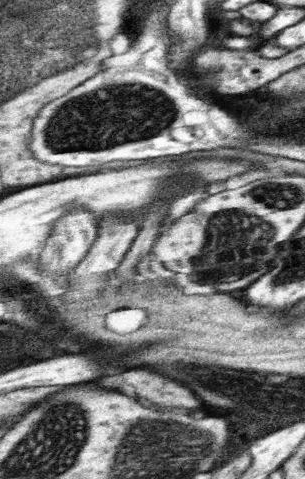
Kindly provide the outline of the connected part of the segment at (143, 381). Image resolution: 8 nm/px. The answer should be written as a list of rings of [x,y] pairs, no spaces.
[[[129,369],[125,373],[119,375],[119,383],[117,383],[117,389],[121,389],[123,385],[129,385],[135,389],[135,393],[139,397],[145,397],[157,405],[167,405],[167,407],[185,407],[185,409],[193,409],[199,405],[199,401],[195,399],[195,395],[171,381],[171,379],[165,379],[149,369]]]

